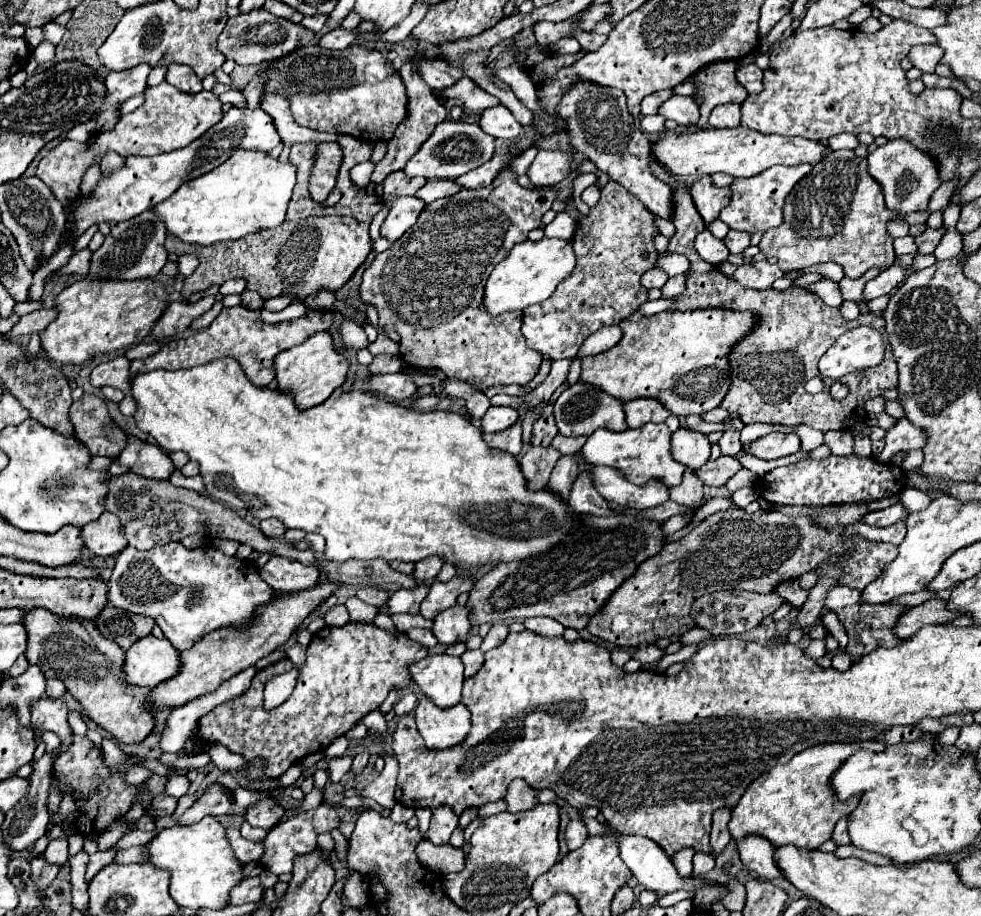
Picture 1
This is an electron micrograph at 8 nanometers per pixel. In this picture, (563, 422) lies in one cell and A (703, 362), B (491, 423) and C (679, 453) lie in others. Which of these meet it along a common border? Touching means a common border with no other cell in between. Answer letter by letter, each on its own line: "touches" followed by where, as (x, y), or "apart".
A: touches (602, 390)
B: apart
C: apart

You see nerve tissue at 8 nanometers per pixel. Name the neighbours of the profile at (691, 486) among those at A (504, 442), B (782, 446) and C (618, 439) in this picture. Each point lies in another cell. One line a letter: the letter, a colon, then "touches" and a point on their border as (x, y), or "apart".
A: apart
B: apart
C: touches (681, 479)

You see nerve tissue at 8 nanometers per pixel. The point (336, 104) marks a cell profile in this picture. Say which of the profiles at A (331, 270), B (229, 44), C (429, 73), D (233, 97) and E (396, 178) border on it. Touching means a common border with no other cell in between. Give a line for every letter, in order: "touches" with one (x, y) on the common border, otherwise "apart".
A: touches (357, 138)
B: touches (289, 53)
C: apart
D: apart
E: apart

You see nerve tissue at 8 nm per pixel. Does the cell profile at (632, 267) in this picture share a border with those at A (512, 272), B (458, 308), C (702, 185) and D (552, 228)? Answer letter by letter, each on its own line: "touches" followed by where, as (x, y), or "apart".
A: touches (561, 281)
B: touches (524, 336)
C: apart
D: touches (575, 230)

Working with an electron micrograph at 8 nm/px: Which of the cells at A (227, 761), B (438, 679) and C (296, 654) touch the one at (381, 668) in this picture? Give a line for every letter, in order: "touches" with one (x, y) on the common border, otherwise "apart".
A: touches (228, 749)
B: touches (412, 664)
C: touches (305, 657)

